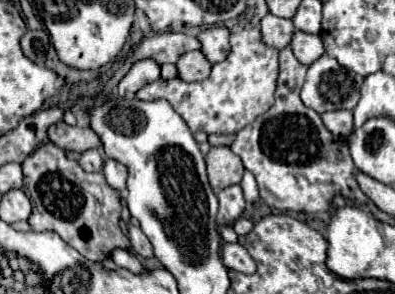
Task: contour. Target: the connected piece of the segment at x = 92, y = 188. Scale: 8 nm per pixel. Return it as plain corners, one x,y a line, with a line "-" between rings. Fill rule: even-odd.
45,141
23,161
23,177
23,191
33,205
31,217
27,219
31,231
57,233
89,261
103,261
115,247
129,247
129,239
119,225
121,193
107,185
103,173
87,173
75,159
69,159
63,149

